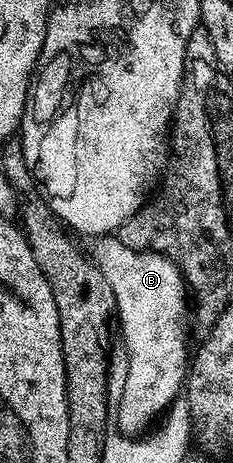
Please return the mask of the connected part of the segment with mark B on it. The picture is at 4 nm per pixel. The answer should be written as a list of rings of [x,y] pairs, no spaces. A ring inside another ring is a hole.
[[[112,234],[97,239],[95,244],[94,263],[114,290],[118,320],[120,316],[124,323],[125,338],[132,340],[128,344],[124,387],[118,397],[120,405],[114,408],[114,424],[123,435],[139,437],[149,431],[148,423],[159,412],[167,413],[177,403],[176,395],[181,395],[185,387],[190,348],[188,352],[184,319],[190,316],[190,292],[183,272],[170,257],[131,248]]]

